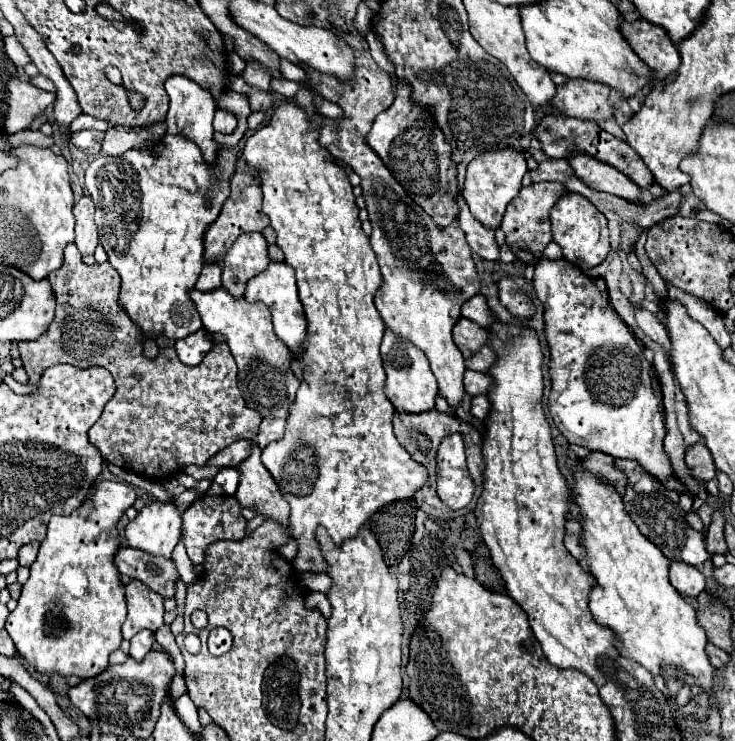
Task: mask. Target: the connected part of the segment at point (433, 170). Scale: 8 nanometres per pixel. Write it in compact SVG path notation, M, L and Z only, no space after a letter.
M399 81L393 105L381 115L377 115L373 129L367 133L365 141L381 157L381 161L393 173L397 183L411 195L411 199L419 203L419 207L423 207L439 227L447 227L459 213L459 207L455 203L457 169L451 163L451 147L445 143L443 133L435 125L431 115L411 105L409 95L409 85Z

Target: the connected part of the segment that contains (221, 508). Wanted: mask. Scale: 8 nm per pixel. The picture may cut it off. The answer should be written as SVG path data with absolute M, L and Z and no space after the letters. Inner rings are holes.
M205 495L199 497L185 513L183 513L183 527L185 527L185 547L189 559L199 565L203 563L203 555L209 543L221 540L243 539L245 529L247 529L247 519L241 515L241 505L237 503L235 497L229 495Z

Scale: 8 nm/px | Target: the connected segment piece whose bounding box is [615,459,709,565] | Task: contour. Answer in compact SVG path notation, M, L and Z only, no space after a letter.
M615 459L615 467L627 475L627 489L623 495L627 515L635 521L639 531L663 551L663 555L667 559L683 561L689 565L699 565L705 559L709 559L703 533L691 529L691 525L687 523L685 511L679 507L679 493L677 491L665 489L665 485L659 483L657 477L649 475L637 461Z

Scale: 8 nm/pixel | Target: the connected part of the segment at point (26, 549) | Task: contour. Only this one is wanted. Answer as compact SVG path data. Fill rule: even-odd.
M37 541L23 545L21 551L19 551L19 557L17 557L19 563L21 563L23 567L31 567L33 561L35 561L35 557L37 557L37 551L39 551L39 543L37 543Z

